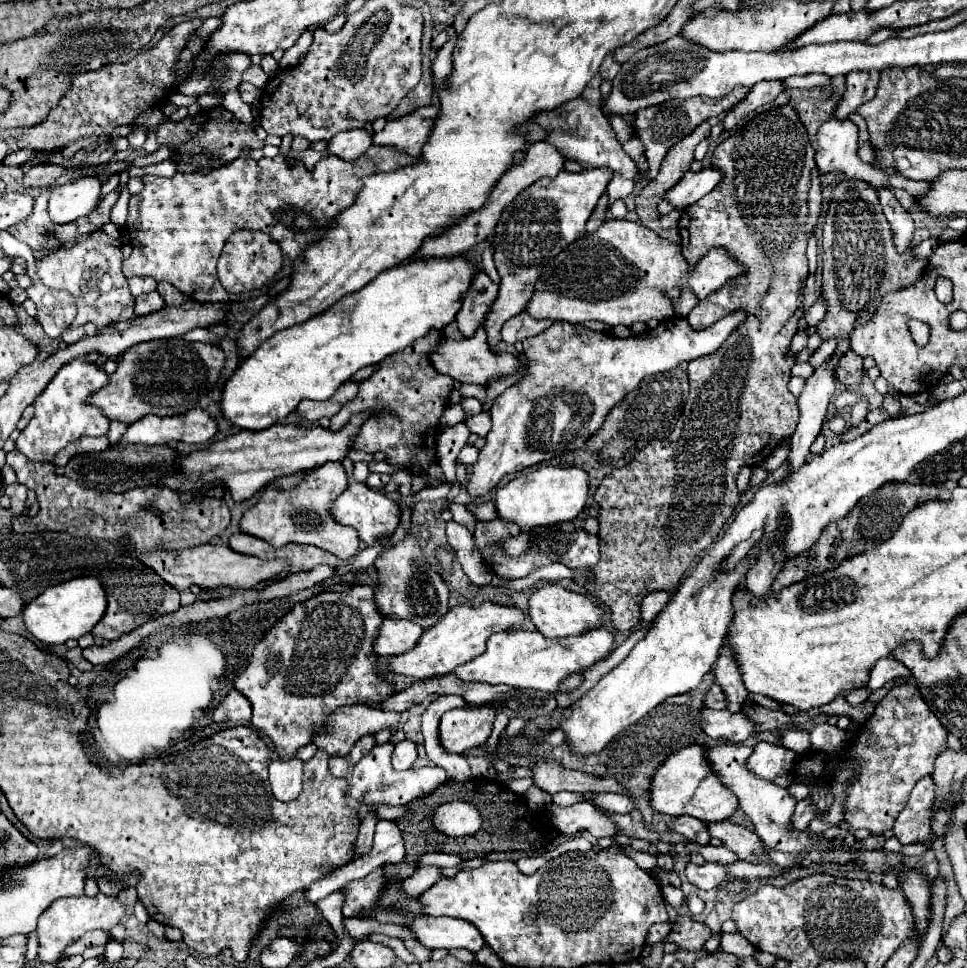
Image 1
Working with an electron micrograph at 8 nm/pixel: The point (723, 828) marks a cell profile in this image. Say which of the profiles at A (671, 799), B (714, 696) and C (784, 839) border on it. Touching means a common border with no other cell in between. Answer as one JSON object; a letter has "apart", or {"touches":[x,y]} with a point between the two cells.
{"A":{"touches":[717,820]},"B":"apart","C":{"touches":[759,837]}}

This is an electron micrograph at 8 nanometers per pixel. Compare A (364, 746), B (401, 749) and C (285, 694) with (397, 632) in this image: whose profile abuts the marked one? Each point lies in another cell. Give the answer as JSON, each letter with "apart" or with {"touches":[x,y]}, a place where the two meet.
{"A":"apart","B":"apart","C":{"touches":[376,638]}}

